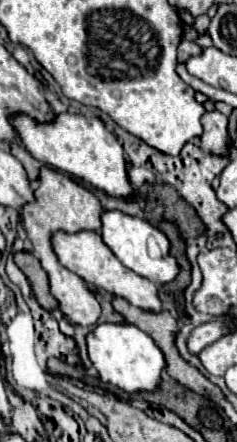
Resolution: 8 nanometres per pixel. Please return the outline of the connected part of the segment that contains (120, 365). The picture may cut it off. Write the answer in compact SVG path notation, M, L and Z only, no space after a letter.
M99 324L87 336L87 350L93 366L99 370L101 382L113 384L125 392L155 392L161 386L161 374L165 372L165 356L155 340L131 324Z

